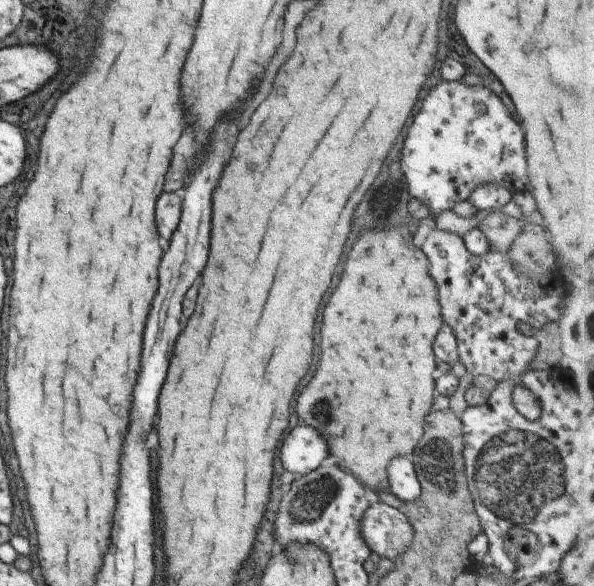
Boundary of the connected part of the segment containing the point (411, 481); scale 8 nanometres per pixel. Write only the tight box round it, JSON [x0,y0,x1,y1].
[387,457,420,502]

